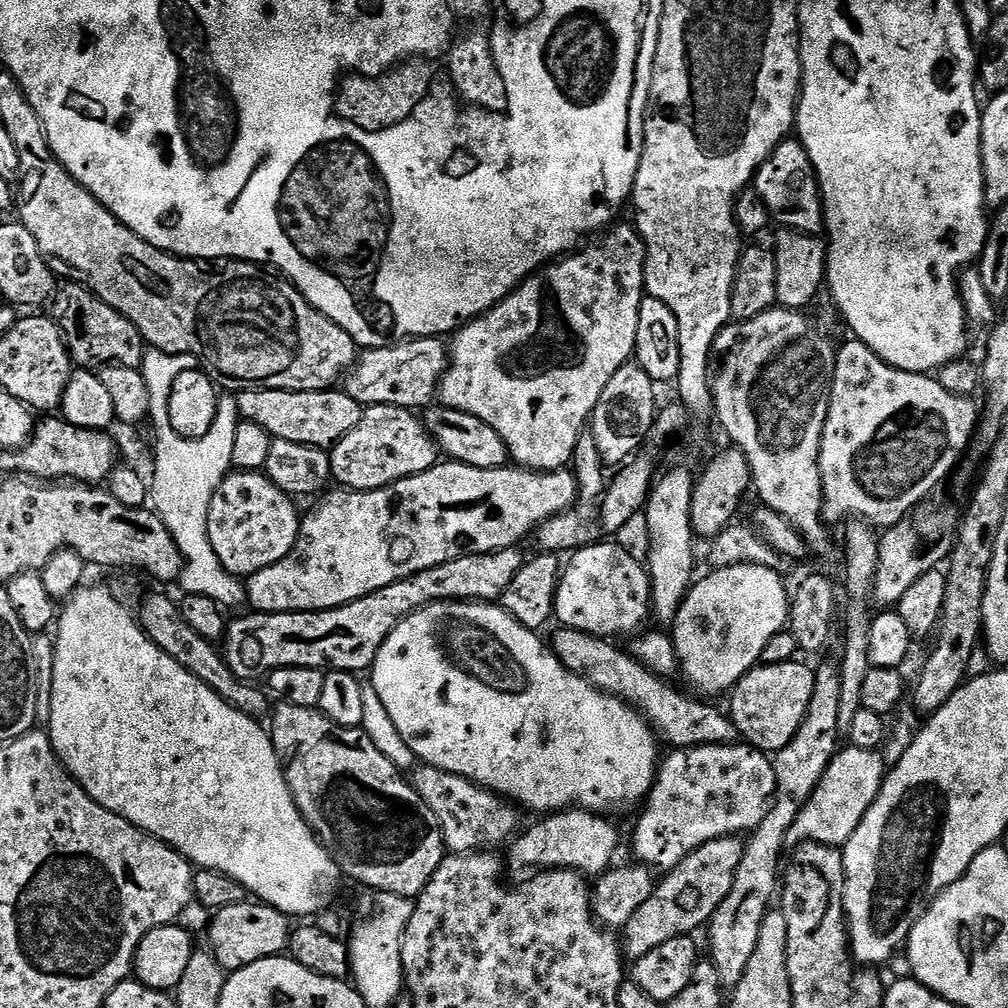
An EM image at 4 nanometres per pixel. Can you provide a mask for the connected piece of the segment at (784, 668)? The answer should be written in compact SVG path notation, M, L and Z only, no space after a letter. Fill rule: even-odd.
M798 660L758 664L731 689L728 713L737 733L765 754L780 752L801 728L814 690L815 669Z

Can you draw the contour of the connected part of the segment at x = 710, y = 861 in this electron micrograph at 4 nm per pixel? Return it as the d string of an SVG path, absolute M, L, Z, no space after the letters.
M723 836L717 840L698 846L668 876L657 883L655 890L638 906L634 918L622 929L622 951L629 961L635 962L642 954L650 954L662 942L670 938L692 936L703 929L712 919L712 915L722 906L726 894L734 886L738 866L742 862L745 841L740 836Z

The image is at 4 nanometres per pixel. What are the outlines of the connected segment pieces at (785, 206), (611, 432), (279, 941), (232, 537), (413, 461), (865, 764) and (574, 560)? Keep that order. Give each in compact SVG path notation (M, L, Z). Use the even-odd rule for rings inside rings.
M789 138L781 142L774 150L774 154L770 154L768 161L757 170L754 191L762 198L762 202L766 202L769 217L775 223L777 220L781 229L809 234L820 234L825 231L824 200L820 196L820 185L816 182L815 174L816 171L806 154L806 150L796 138Z
M635 362L622 365L614 374L614 378L606 382L606 390L602 390L602 398L598 398L598 406L592 411L590 421L594 443L605 465L623 465L639 453L636 451L639 450L640 443L649 439L658 411L656 388L657 385L650 378L650 374L646 374L646 370L642 370L642 366Z
M245 902L218 908L213 916L216 917L208 928L208 940L212 943L209 945L211 951L216 953L216 960L228 974L259 960L279 957L292 938L293 925L289 917L263 902Z
M233 470L225 476L218 486L208 511L208 537L210 546L214 546L214 554L218 554L218 562L230 575L247 578L258 574L258 570L266 570L266 566L274 566L274 562L282 562L286 554L294 546L300 533L302 512L296 509L297 501L282 491L263 471L241 472Z
M369 404L358 426L332 445L330 455L332 480L340 483L337 485L341 489L369 492L433 468L438 462L438 445L415 411L389 404Z
M841 747L832 757L830 766L826 766L822 778L816 783L816 789L812 791L812 797L788 831L787 843L792 846L809 842L833 846L847 844L854 830L858 830L862 818L866 818L866 810L870 810L874 798L878 798L885 775L886 767L879 751Z
M589 542L575 549L563 565L554 616L563 627L616 638L619 632L639 633L645 627L644 619L649 619L651 606L652 582L647 567L616 544Z

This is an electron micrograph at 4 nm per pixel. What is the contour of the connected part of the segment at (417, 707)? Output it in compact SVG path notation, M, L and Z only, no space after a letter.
M440 600L437 604L425 604L423 608L410 613L390 634L390 638L386 638L371 666L370 679L374 690L378 690L378 698L382 698L382 706L386 706L386 714L390 714L394 726L398 726L398 734L406 738L406 746L410 746L417 761L438 770L446 770L450 774L458 774L474 782L479 788L489 788L504 799L515 802L521 809L533 808L540 812L536 814L551 814L575 807L597 814L639 809L648 799L648 792L656 780L658 761L662 756L662 752L656 749L657 733L639 711L625 700L619 700L617 696L586 682L583 676L566 670L551 647L545 641L543 644L536 636L539 635L533 629L519 624L499 603Z

